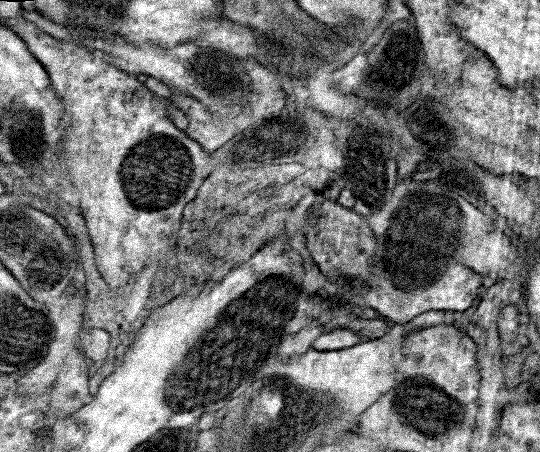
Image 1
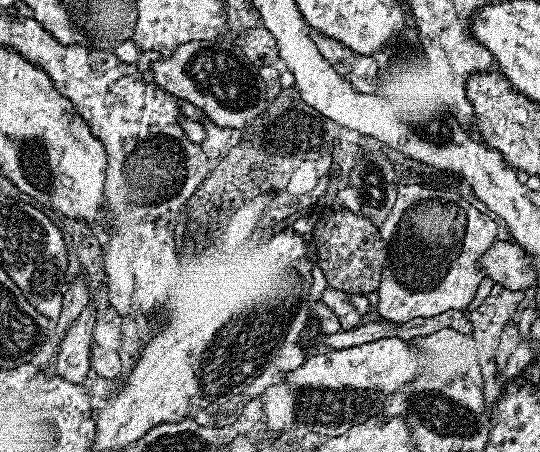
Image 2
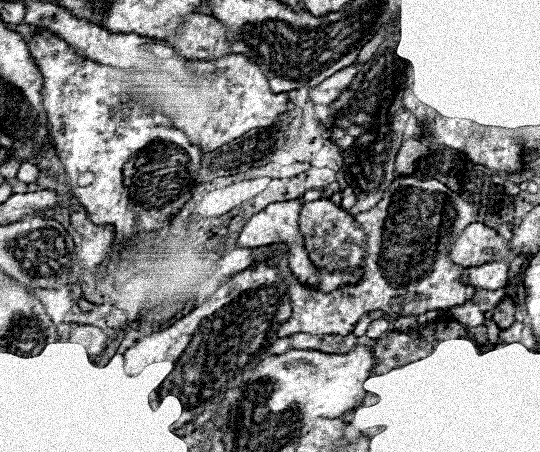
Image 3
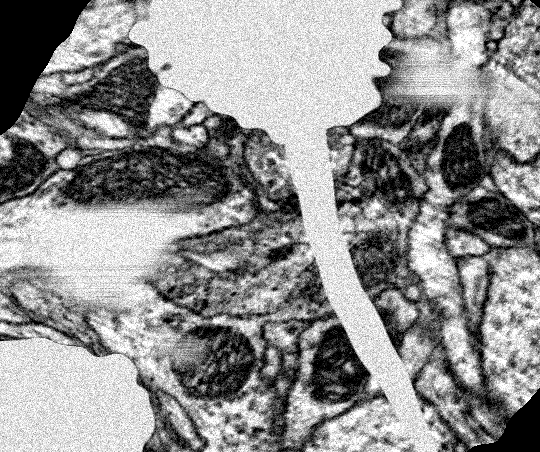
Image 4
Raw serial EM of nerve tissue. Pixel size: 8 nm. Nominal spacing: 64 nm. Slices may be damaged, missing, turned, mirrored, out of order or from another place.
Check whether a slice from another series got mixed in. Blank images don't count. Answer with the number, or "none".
none

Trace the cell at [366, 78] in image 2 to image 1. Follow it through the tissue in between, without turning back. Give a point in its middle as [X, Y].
[349, 78]

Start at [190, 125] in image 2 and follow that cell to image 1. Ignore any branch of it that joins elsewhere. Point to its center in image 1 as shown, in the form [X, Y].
[180, 120]

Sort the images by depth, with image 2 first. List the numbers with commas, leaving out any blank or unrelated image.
2, 4, 1, 3

